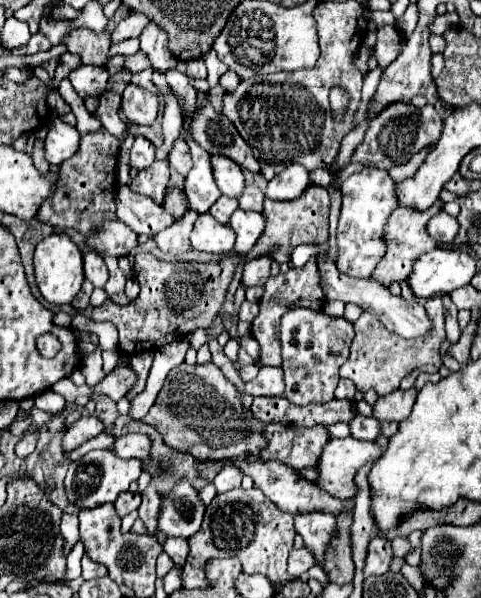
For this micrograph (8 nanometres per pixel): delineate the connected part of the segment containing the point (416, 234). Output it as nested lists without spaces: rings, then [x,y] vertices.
[[[440,201],[434,209],[428,209],[424,213],[416,213],[416,211],[410,211],[410,209],[394,209],[388,223],[386,223],[386,227],[384,227],[384,237],[382,237],[384,243],[386,243],[386,255],[380,259],[380,263],[372,271],[370,279],[376,279],[386,289],[392,283],[404,281],[404,277],[408,277],[408,273],[412,271],[412,261],[416,261],[416,257],[420,253],[432,251],[436,247],[436,241],[432,237],[428,237],[426,223],[428,223],[428,217],[432,217],[432,213],[438,213],[440,209],[442,209]]]

